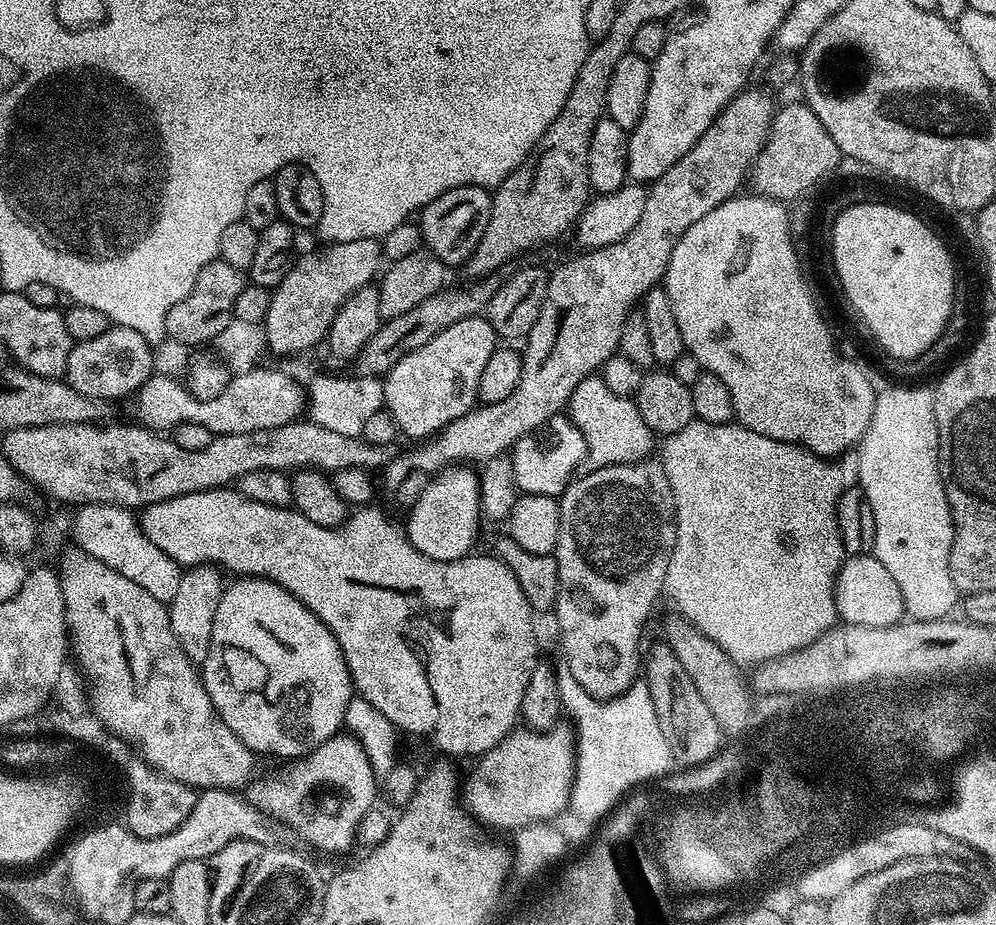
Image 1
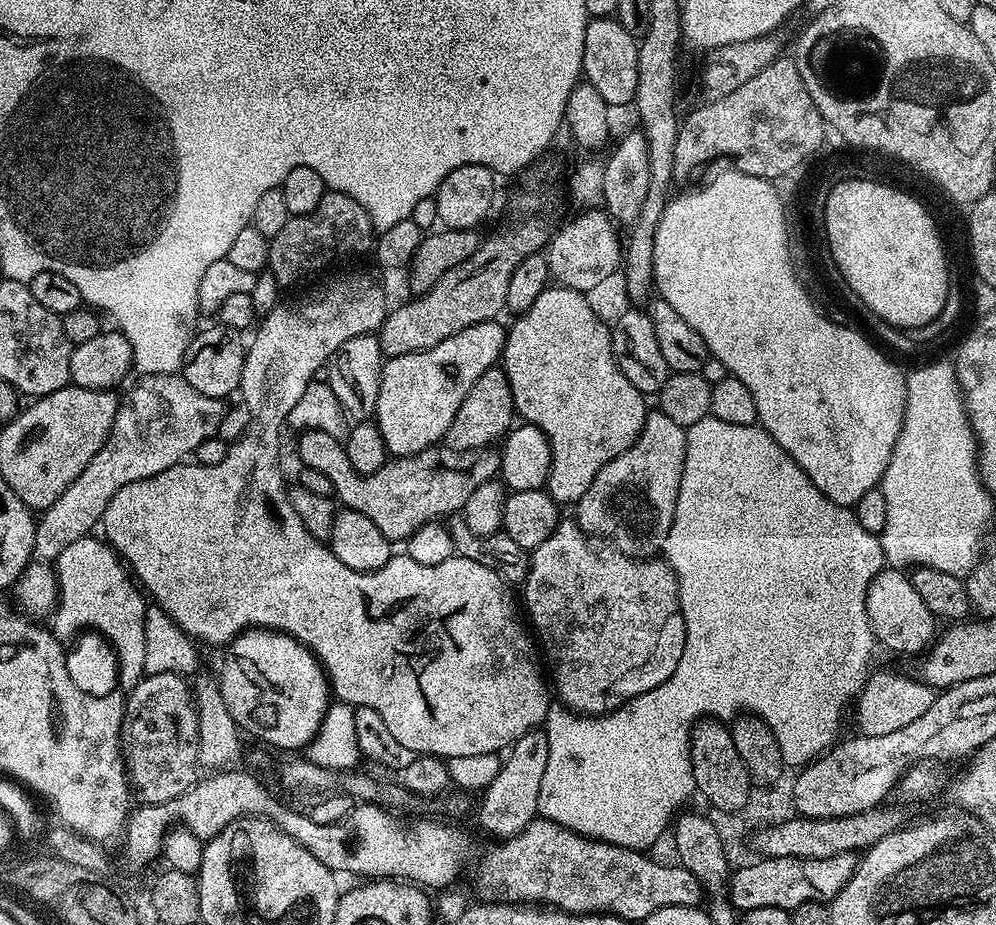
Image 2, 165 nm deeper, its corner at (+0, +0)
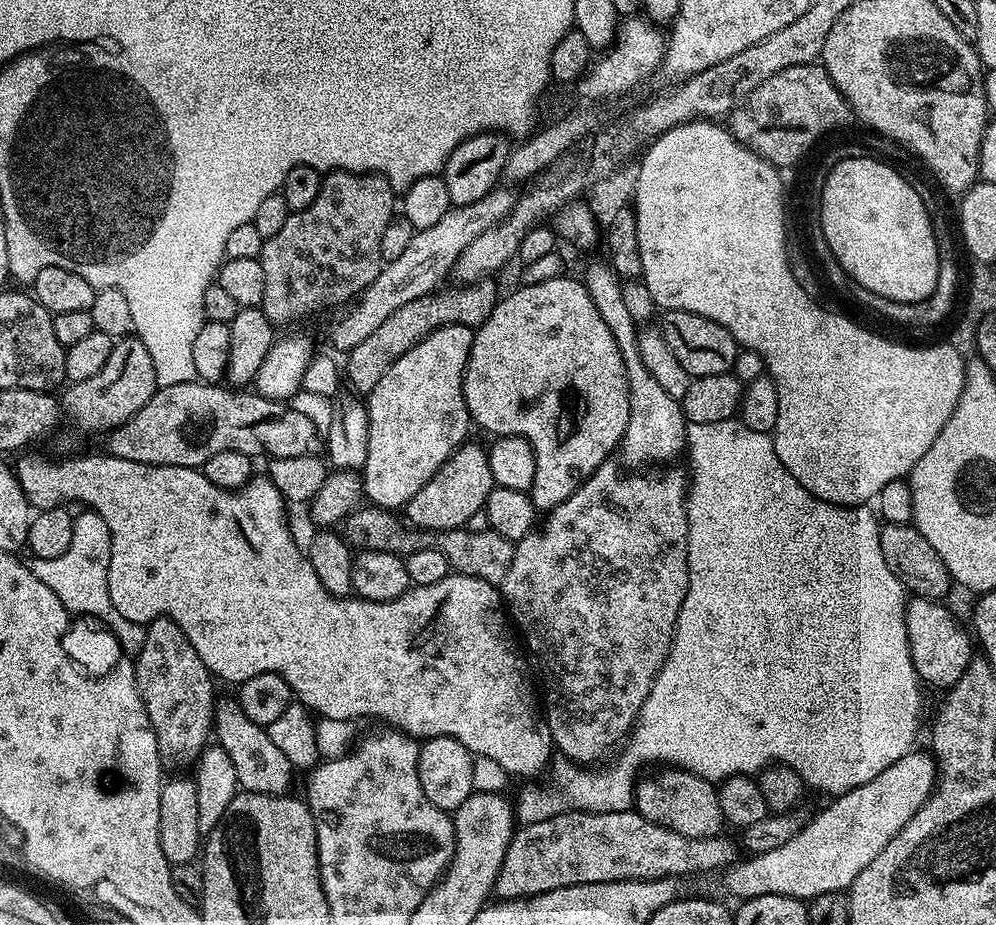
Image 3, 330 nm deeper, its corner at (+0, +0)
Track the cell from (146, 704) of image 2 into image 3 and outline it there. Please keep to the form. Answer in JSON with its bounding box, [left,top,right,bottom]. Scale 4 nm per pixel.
[134,615,218,770]

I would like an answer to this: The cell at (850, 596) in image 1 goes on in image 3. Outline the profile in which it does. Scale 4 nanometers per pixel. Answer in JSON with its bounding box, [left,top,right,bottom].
[904,596,974,690]

